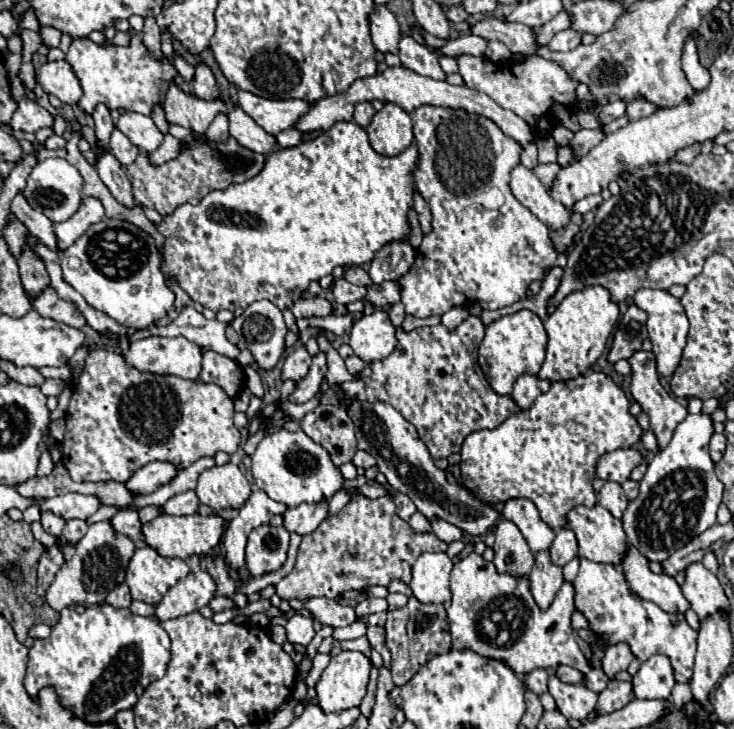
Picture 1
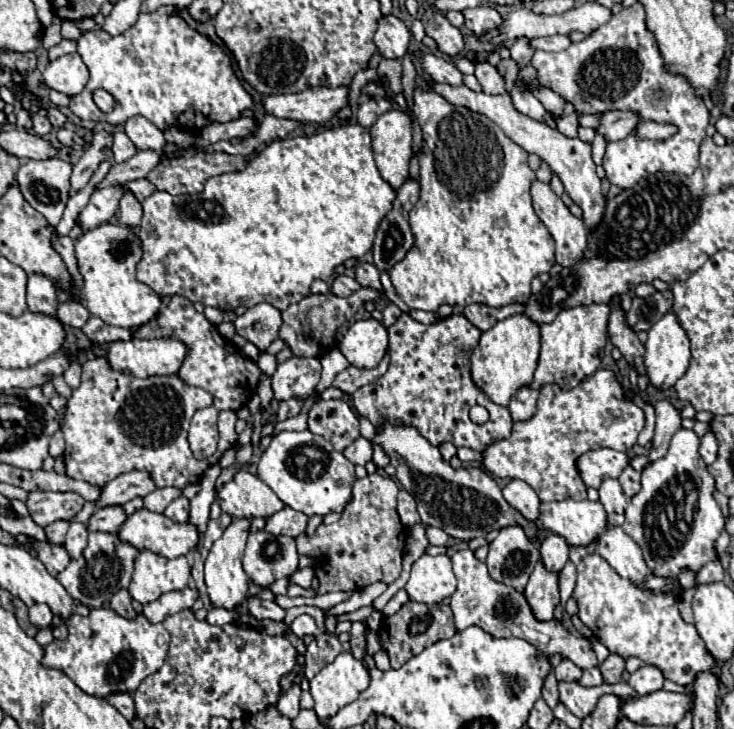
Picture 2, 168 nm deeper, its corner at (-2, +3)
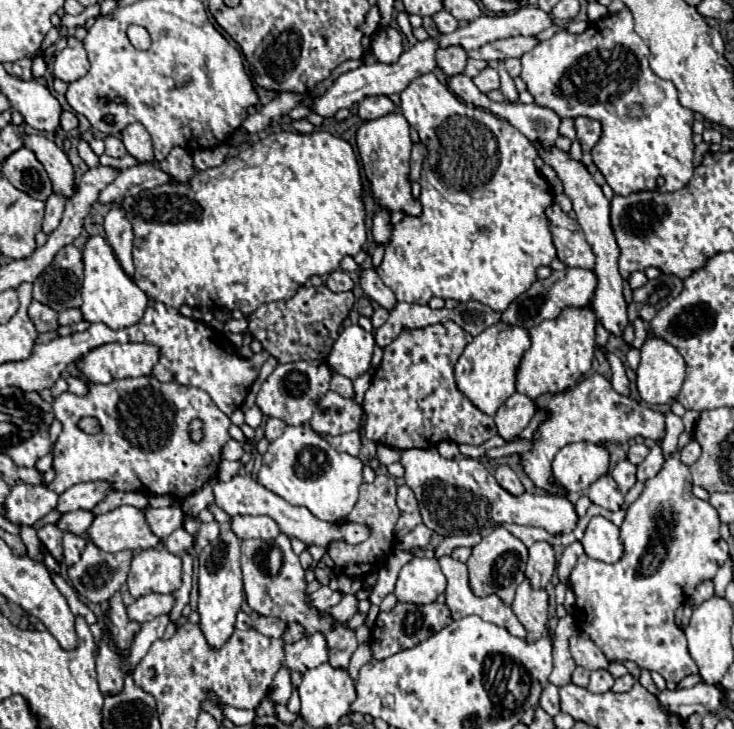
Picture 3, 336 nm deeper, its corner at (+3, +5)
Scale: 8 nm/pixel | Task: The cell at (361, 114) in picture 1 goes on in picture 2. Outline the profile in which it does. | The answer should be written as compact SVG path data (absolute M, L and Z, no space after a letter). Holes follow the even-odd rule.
M378 96L364 98L360 102L358 112L356 112L358 124L364 126L364 128L370 128L378 120L378 116L382 116L384 112L388 112L390 108L392 108L392 102L388 98L378 98Z

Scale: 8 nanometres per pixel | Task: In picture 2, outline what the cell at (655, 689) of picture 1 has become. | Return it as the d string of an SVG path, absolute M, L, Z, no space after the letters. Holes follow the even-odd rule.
M644 666L644 668L636 670L636 672L630 676L628 684L630 684L640 696L644 696L644 694L650 694L650 692L660 690L662 684L664 684L664 676L662 676L662 672L660 672L658 668L654 668L654 666Z

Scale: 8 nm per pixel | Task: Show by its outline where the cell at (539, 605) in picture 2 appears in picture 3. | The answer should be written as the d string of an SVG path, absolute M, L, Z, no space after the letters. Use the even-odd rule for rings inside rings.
M523 580L517 588L511 608L513 608L515 616L519 618L519 622L529 632L527 642L541 638L545 624L547 624L547 608L549 608L547 590L543 590L543 588L535 590L529 580Z

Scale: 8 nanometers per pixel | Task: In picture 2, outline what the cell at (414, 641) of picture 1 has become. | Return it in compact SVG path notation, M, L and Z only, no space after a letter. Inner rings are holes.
M420 602L404 604L394 616L386 616L378 630L382 650L388 654L392 668L400 668L412 656L420 654L426 646L444 638L452 638L454 634L456 634L454 616L448 604L420 604Z

